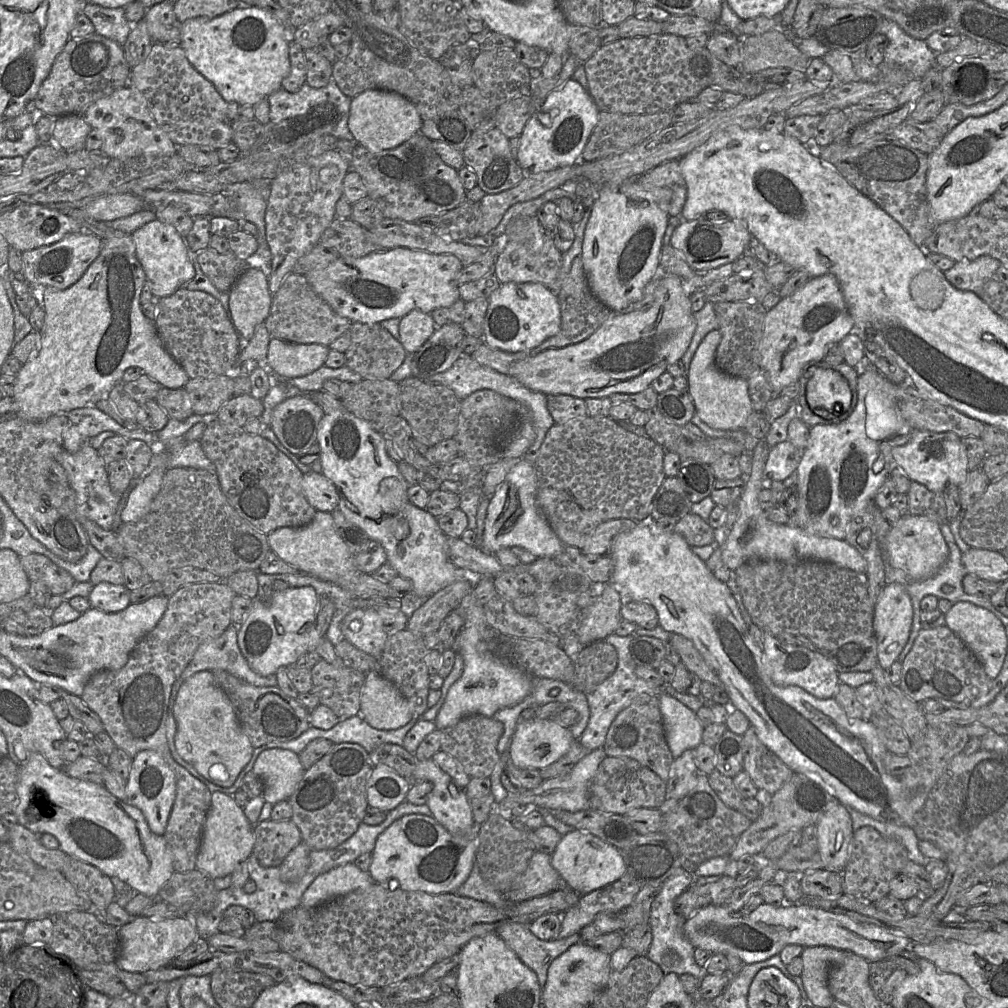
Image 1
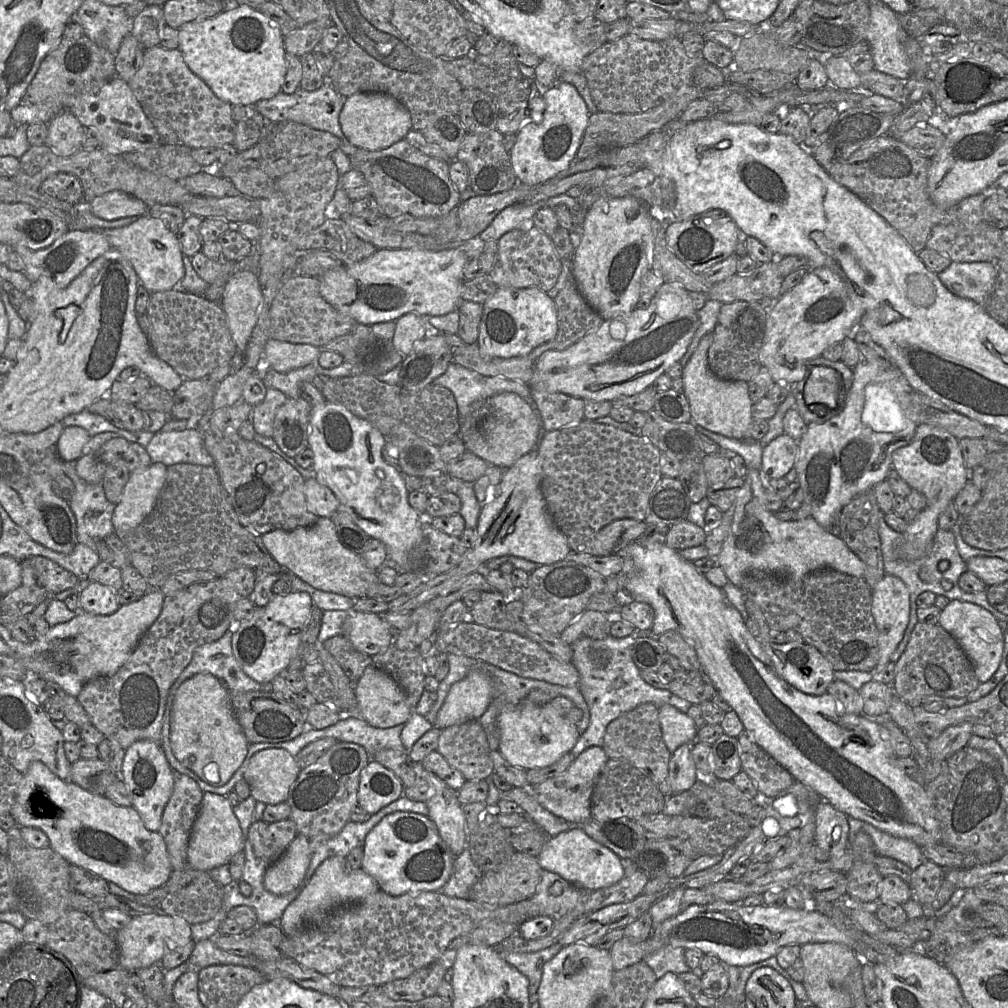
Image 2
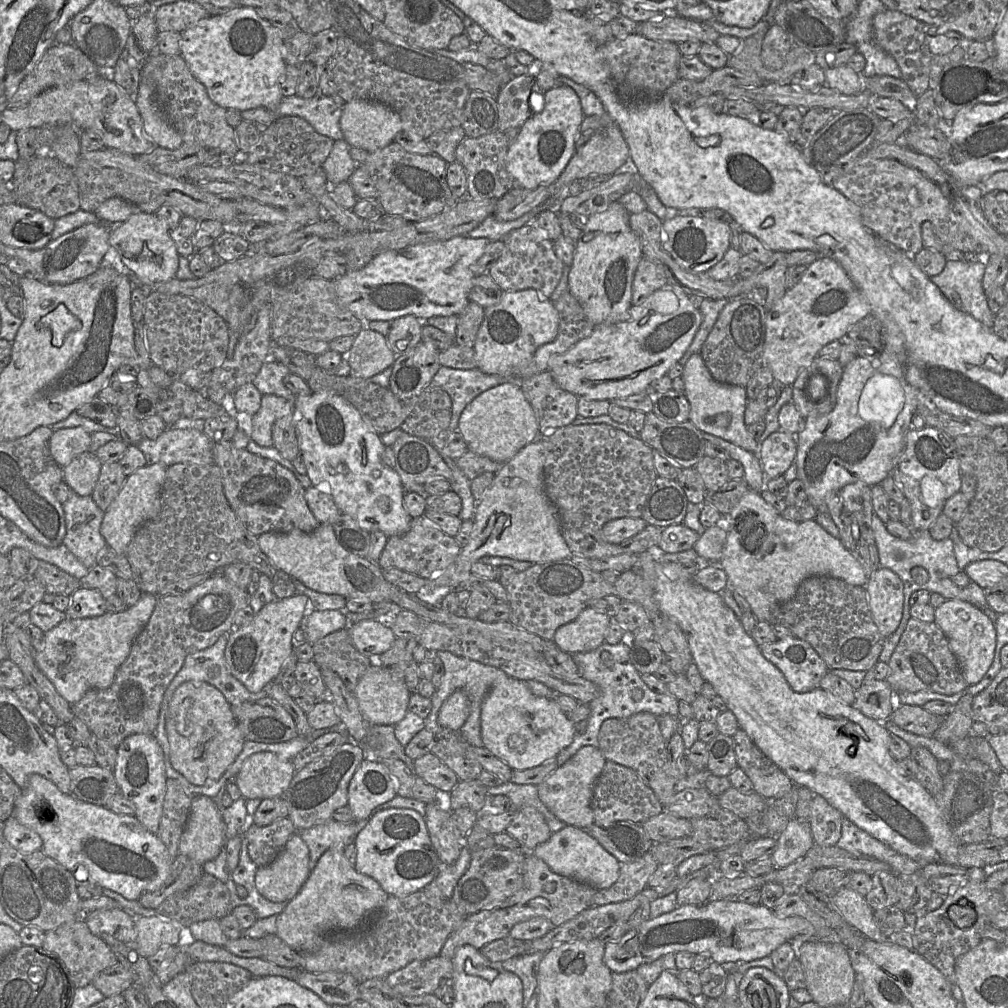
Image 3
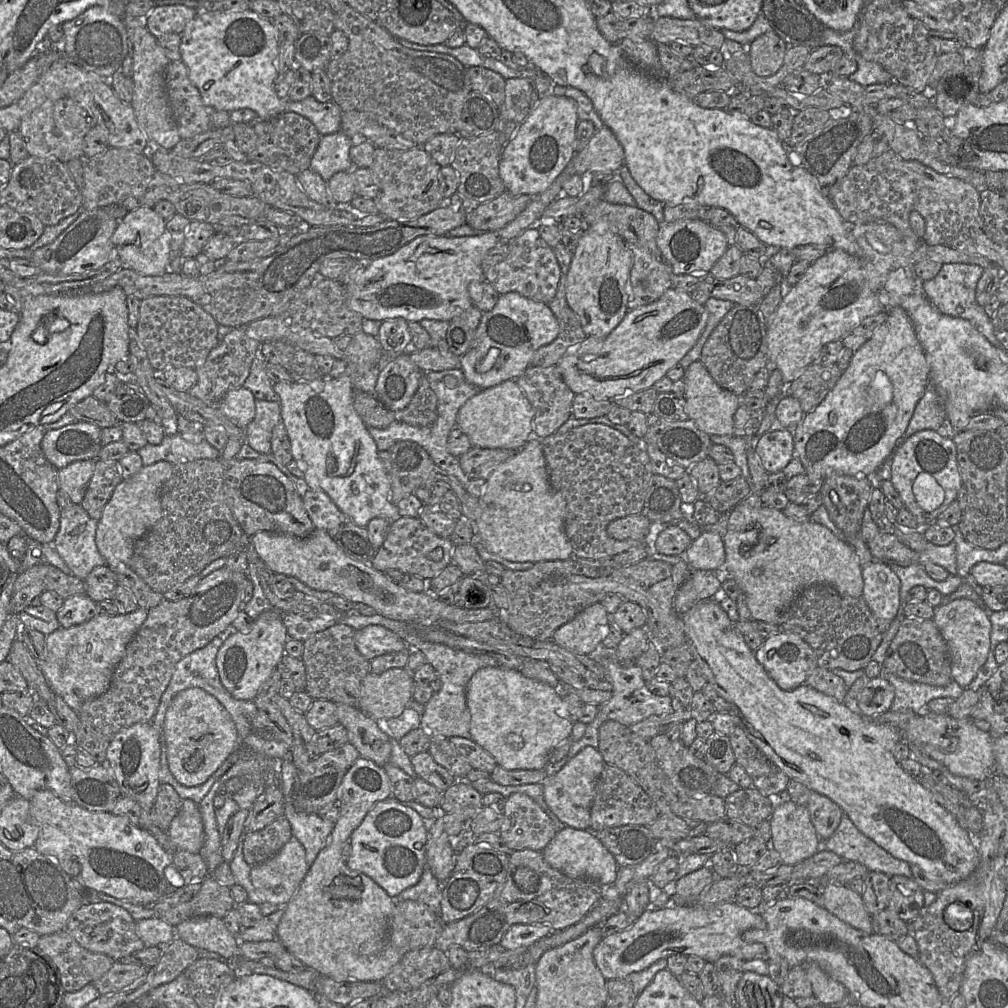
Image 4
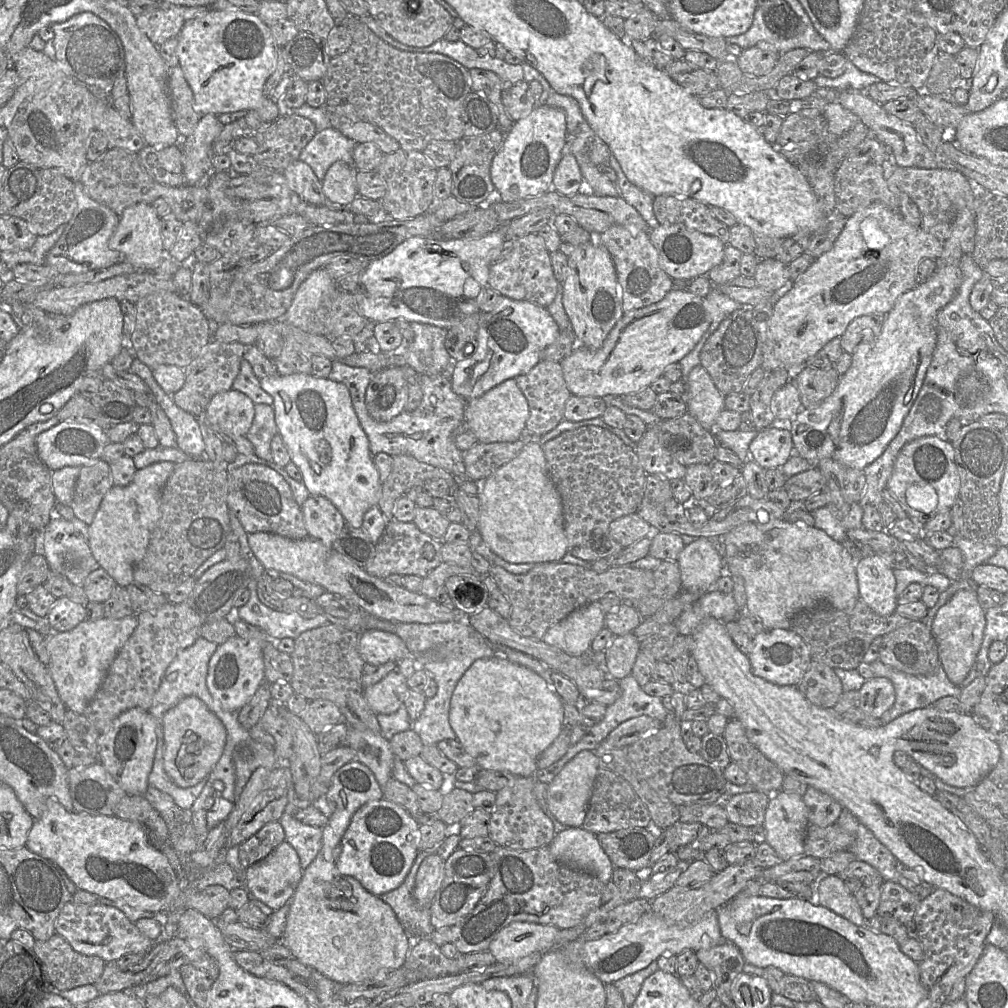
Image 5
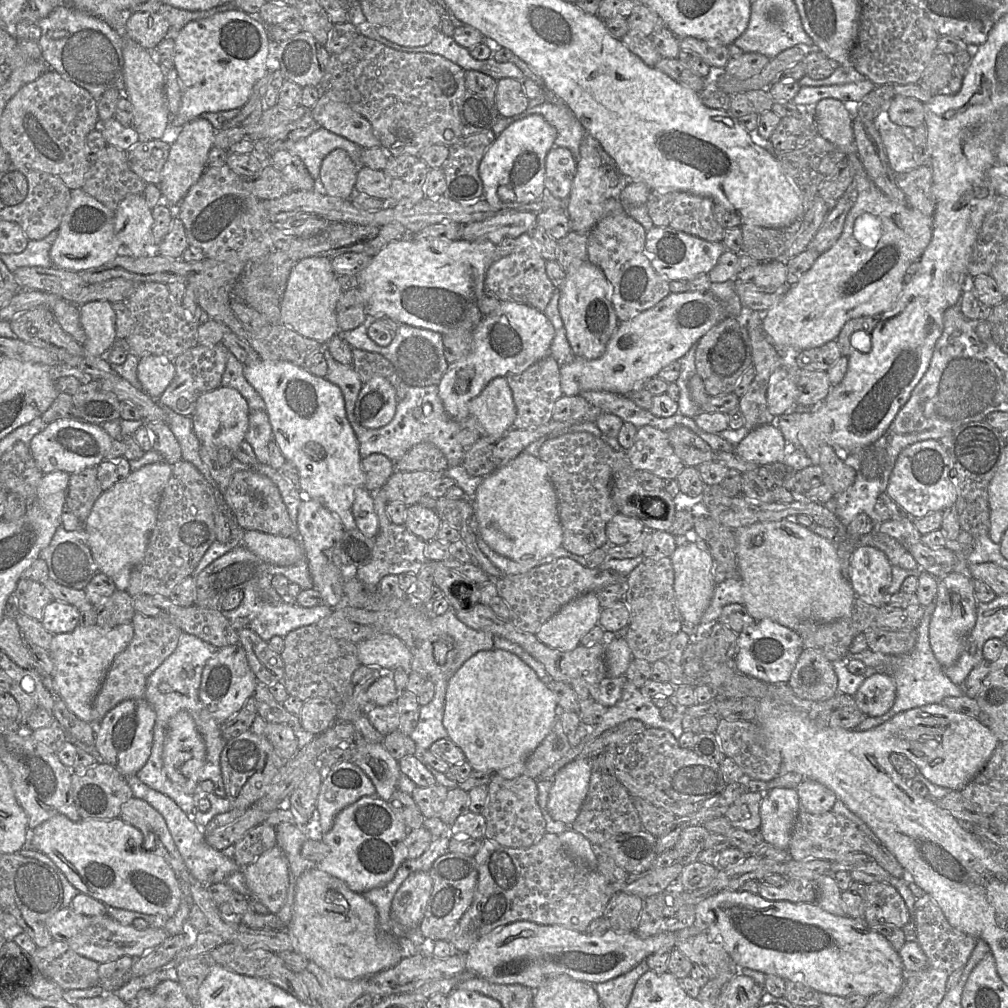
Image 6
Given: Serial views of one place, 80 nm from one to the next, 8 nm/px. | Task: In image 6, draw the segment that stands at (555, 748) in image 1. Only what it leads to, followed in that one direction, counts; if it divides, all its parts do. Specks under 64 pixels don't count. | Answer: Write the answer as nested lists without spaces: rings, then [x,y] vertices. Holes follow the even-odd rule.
[[[494,648],[477,652],[450,677],[442,723],[473,770],[514,779],[523,775],[528,757],[550,733],[559,714],[556,695],[536,672],[517,655]]]

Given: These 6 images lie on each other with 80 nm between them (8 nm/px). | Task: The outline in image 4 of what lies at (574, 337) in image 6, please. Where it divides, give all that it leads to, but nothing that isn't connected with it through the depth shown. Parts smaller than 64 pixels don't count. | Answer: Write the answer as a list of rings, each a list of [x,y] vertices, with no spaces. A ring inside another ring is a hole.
[[[597,220],[579,239],[567,273],[566,301],[578,315],[587,336],[606,337],[626,316],[629,311],[627,308],[627,280],[632,262],[632,252],[623,238],[611,231],[607,220]]]

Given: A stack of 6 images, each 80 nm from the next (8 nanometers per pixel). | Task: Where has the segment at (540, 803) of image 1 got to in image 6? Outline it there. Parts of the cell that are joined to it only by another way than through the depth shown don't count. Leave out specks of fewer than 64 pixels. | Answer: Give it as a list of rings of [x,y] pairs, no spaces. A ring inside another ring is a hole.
[[[581,758],[563,767],[553,778],[547,809],[551,817],[568,826],[576,820],[587,796],[591,761]]]

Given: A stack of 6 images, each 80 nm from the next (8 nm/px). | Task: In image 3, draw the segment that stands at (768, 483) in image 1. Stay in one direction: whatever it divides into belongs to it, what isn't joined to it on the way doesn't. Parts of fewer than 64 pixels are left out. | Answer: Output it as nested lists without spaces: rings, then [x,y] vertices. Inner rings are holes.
[[[779,429],[761,443],[761,465],[766,479],[784,475],[791,464],[795,462],[796,435]]]

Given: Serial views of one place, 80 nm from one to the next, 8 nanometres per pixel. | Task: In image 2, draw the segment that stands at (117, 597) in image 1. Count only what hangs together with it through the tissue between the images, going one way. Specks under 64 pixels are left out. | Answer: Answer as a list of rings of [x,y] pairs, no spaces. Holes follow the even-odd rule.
[[[97,582],[82,583],[78,593],[80,611],[94,615],[111,615],[120,608],[117,595],[118,591],[110,586]]]

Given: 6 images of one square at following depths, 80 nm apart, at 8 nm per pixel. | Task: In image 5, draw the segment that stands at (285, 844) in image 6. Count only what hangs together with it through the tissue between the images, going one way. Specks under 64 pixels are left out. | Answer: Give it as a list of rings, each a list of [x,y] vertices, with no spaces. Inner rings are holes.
[[[291,786],[284,813],[278,820],[284,829],[284,841],[297,852],[302,870],[312,863],[322,848],[323,828],[302,823],[295,817],[298,809],[304,809],[309,804],[309,801],[300,801]]]

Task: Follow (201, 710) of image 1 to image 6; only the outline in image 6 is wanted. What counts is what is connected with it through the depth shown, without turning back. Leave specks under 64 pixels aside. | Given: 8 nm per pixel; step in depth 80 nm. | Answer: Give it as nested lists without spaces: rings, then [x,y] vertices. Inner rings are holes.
[[[185,710],[168,722],[163,761],[169,779],[180,790],[192,795],[206,762],[206,746],[192,715]]]

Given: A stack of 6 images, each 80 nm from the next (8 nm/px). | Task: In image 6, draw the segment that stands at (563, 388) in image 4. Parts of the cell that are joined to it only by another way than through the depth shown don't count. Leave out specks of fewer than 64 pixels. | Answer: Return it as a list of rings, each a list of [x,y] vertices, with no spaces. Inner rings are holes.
[[[547,355],[522,373],[506,376],[516,408],[513,428],[525,429],[530,426],[540,426],[552,420],[554,404],[563,395],[560,368],[558,362]]]

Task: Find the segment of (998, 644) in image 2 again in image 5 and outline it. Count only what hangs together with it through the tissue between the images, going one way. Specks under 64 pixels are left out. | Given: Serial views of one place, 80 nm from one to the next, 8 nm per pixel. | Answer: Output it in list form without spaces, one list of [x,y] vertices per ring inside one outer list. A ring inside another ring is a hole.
[[[975,589],[957,591],[935,615],[931,631],[938,647],[941,665],[948,678],[961,686],[981,648],[986,626],[986,610],[980,605]]]

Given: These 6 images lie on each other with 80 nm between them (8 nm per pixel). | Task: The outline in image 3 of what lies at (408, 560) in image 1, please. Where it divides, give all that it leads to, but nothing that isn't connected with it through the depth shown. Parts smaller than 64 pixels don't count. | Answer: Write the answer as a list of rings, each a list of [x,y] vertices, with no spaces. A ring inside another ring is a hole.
[[[312,392],[310,395],[306,396],[295,396],[293,400],[293,417],[298,437],[300,455],[303,457],[307,468],[306,474],[310,478],[312,485],[323,487],[325,490],[327,490],[327,492],[333,497],[334,502],[339,508],[340,512],[342,514],[349,515],[363,530],[366,530],[369,533],[379,530],[390,537],[403,534],[409,530],[412,517],[407,513],[403,505],[403,497],[405,492],[401,483],[401,479],[393,468],[385,466],[382,461],[382,452],[385,447],[381,442],[381,435],[378,435],[375,431],[372,430],[372,428],[366,423],[366,421],[362,418],[354,406],[352,406],[346,399],[337,394],[329,392]]]

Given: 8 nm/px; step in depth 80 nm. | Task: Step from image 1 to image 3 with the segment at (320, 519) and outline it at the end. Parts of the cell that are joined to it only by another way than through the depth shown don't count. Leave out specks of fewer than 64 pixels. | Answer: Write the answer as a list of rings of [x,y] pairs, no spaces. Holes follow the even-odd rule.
[[[319,523],[317,528],[309,533],[298,529],[293,529],[290,532],[266,532],[258,536],[258,543],[261,551],[278,570],[286,572],[314,591],[338,594],[347,600],[354,601],[370,601],[372,603],[391,601],[391,590],[395,584],[384,578],[382,569],[377,563],[347,551],[338,542],[331,524]]]

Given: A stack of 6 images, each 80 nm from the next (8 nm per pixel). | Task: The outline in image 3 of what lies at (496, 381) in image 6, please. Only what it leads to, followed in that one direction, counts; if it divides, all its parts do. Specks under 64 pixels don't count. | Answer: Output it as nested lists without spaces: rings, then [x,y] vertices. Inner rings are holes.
[[[516,378],[475,397],[462,411],[458,431],[462,434],[468,450],[499,463],[509,461],[526,445],[539,439],[539,426],[534,410]]]

